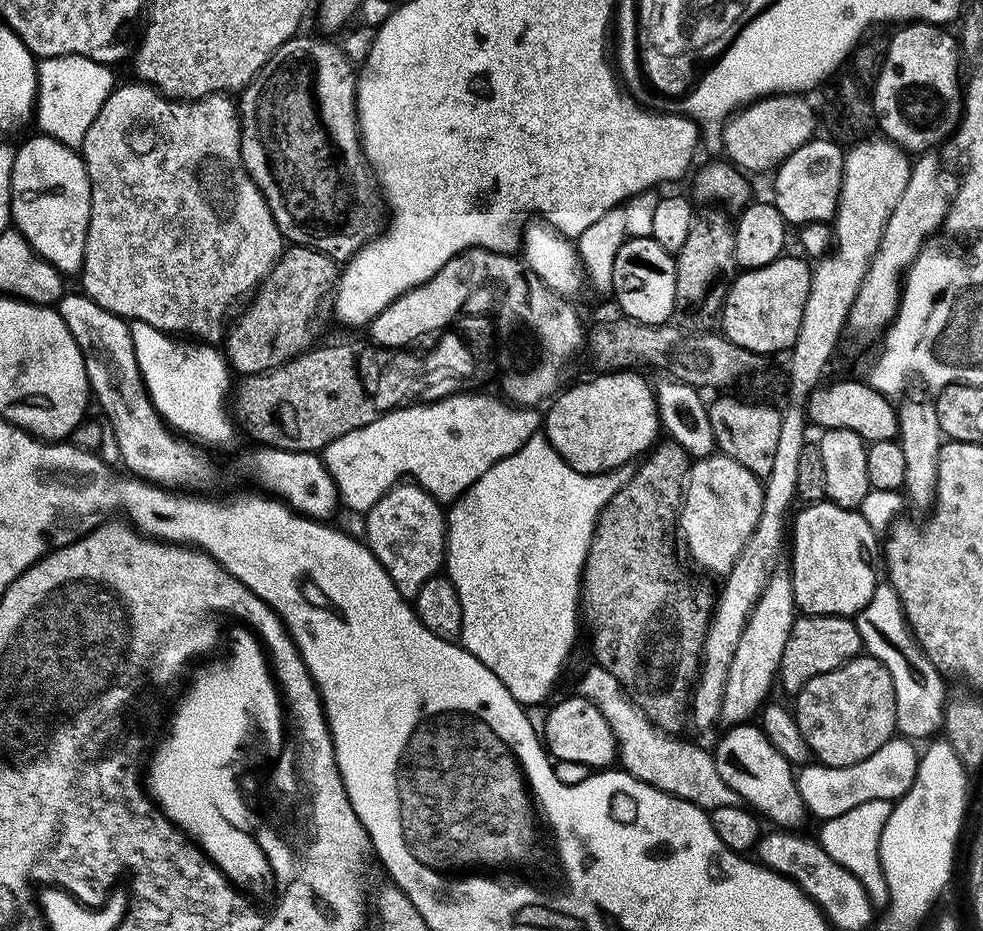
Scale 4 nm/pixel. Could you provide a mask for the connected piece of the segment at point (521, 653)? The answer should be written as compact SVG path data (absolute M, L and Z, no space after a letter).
M542 434L531 436L526 442L526 446L522 446L514 454L510 454L506 458L502 458L502 462L498 462L494 466L490 466L490 470L486 470L486 474L482 474L482 478L478 478L478 482L474 482L469 488L458 497L457 500L447 509L446 519L448 522L448 547L446 549L446 575L451 580L454 590L458 590L458 598L462 602L462 630L460 631L459 643L474 658L478 658L478 662L482 662L482 666L489 668L495 676L502 682L502 686L506 686L506 690L510 690L510 694L518 703L531 706L531 704L540 704L552 692L552 683L560 676L560 671L564 668L564 663L568 660L568 655L572 652L572 643L576 640L576 620L578 624L578 609L580 608L580 576L584 573L584 563L586 562L586 554L588 547L592 541L592 536L596 532L596 520L600 516L601 510L606 506L606 502L610 502L610 498L614 494L618 494L618 490L622 490L622 486L626 486L630 482L634 473L632 464L624 464L621 468L614 469L613 472L599 472L591 476L590 474L582 474L578 470L574 470L574 466L570 466L558 454L558 450L554 450L554 446L550 446L550 442Z

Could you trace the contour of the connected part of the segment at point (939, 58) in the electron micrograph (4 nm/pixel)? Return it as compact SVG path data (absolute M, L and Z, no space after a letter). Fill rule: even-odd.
M908 22L900 28L897 32L891 33L891 40L889 42L889 50L885 54L884 65L881 68L880 76L877 78L874 87L870 92L870 99L877 114L877 122L879 124L879 131L883 133L887 139L891 140L893 144L897 144L899 148L903 148L909 154L928 154L947 138L948 135L955 133L962 124L962 113L966 107L965 97L962 95L962 84L960 88L960 56L962 57L962 48L954 37L948 33L947 27L938 24L926 24L923 22Z

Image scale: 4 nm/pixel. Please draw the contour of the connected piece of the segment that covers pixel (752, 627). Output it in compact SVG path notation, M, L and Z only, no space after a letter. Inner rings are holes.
M777 571L770 578L766 590L758 598L754 610L742 632L742 638L738 642L738 650L734 650L734 662L730 662L730 670L726 678L726 690L720 707L720 720L728 726L743 724L753 719L752 715L759 713L769 699L768 691L772 684L777 683L780 663L782 662L782 650L786 650L786 642L790 638L790 630L794 626L798 615L794 590L792 589L792 577L787 571Z

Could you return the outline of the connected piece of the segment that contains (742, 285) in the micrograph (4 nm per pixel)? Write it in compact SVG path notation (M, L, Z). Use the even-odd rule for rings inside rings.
M785 254L761 268L741 271L724 299L718 328L735 346L744 347L761 358L771 352L787 353L798 338L806 300L810 298L813 265L803 255Z

